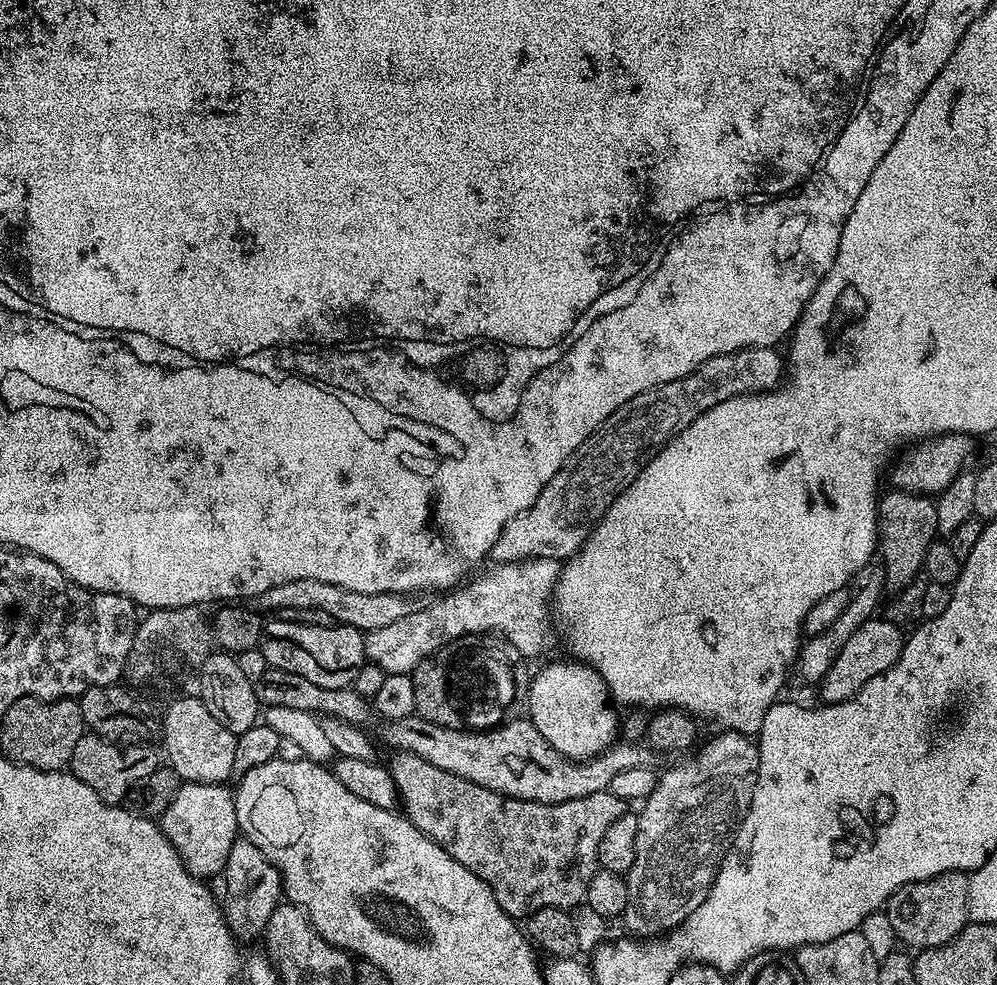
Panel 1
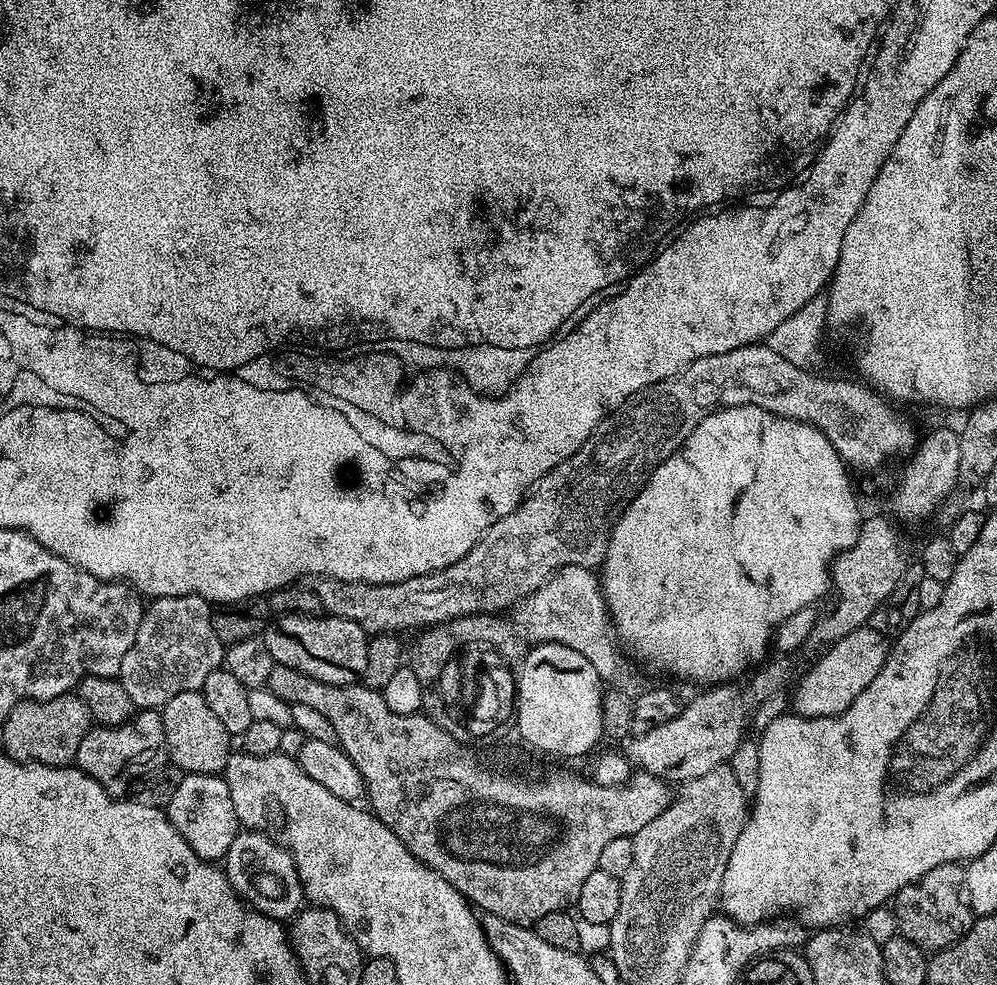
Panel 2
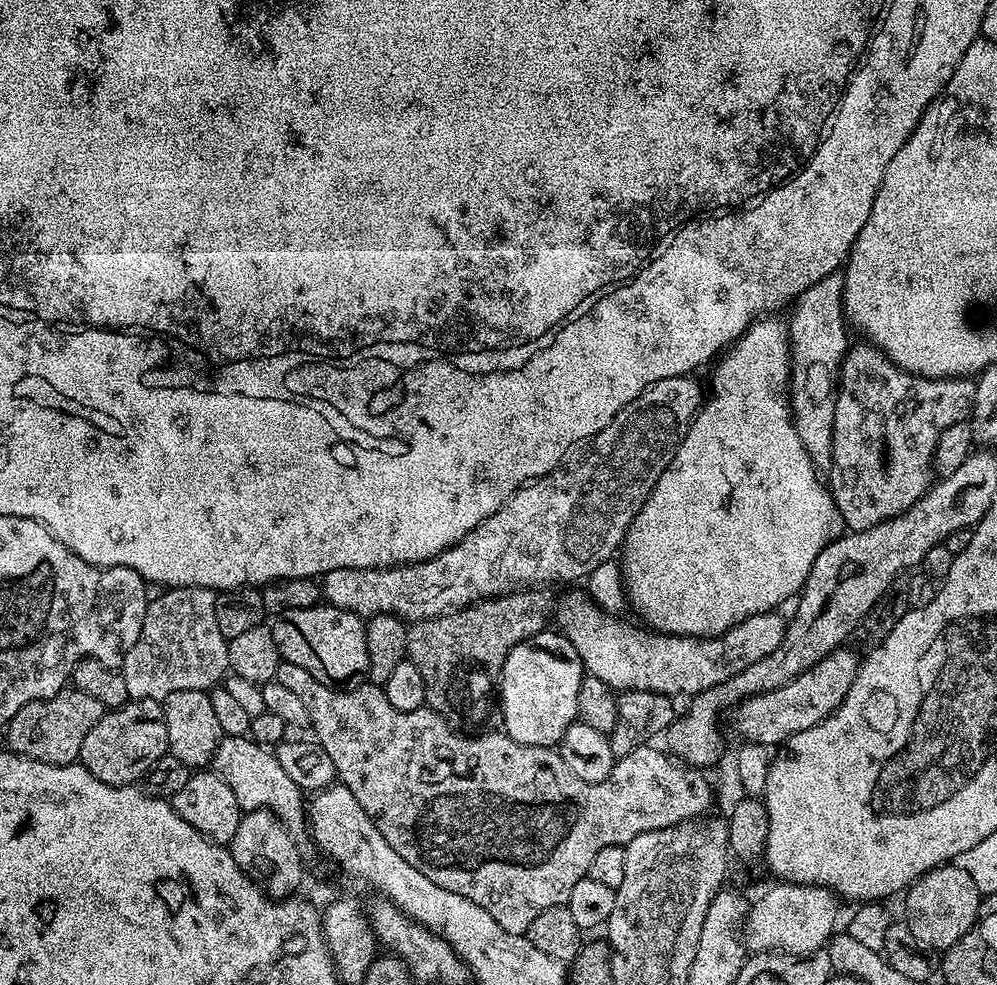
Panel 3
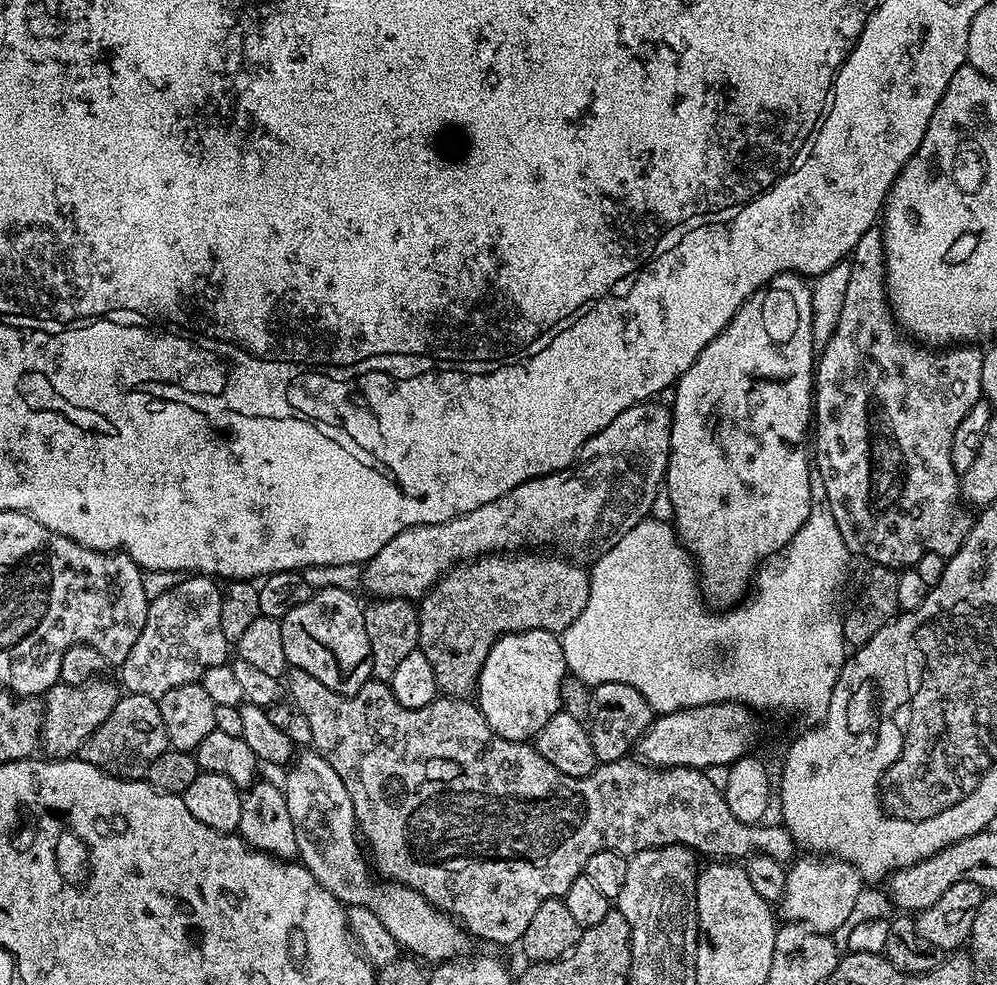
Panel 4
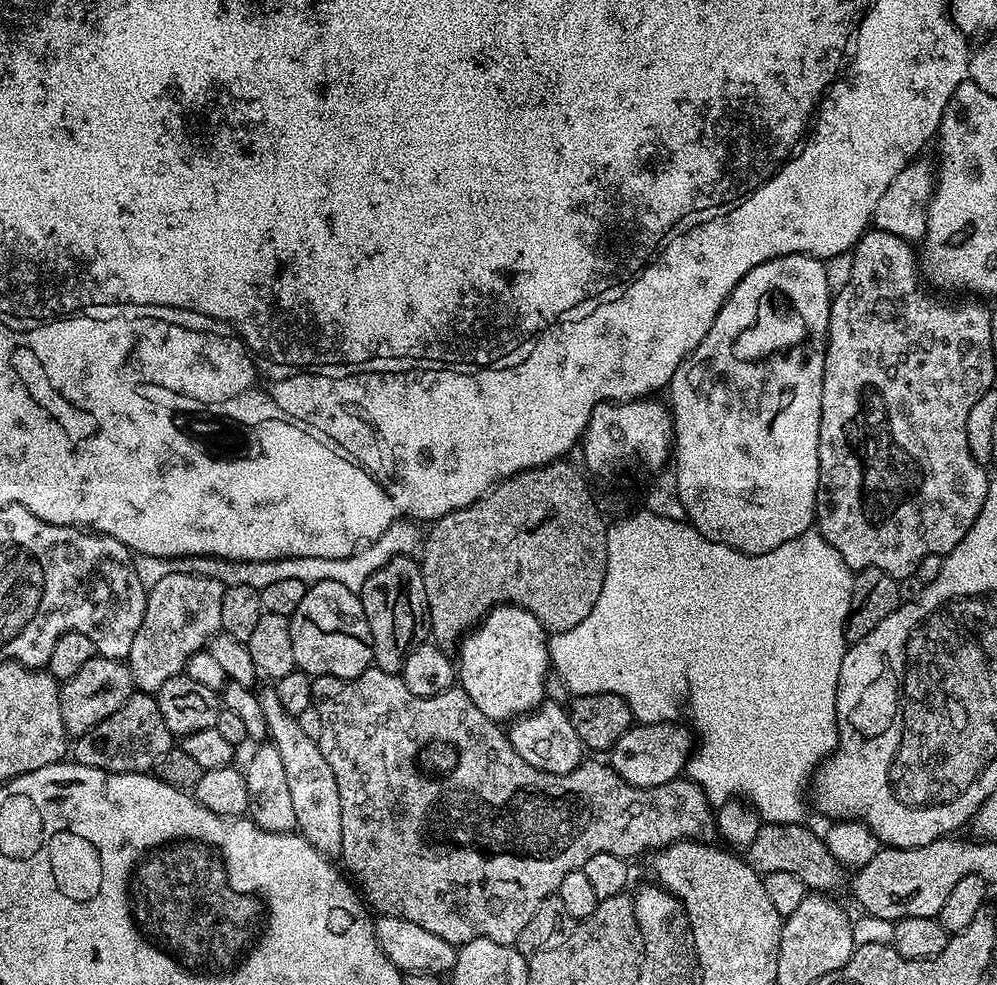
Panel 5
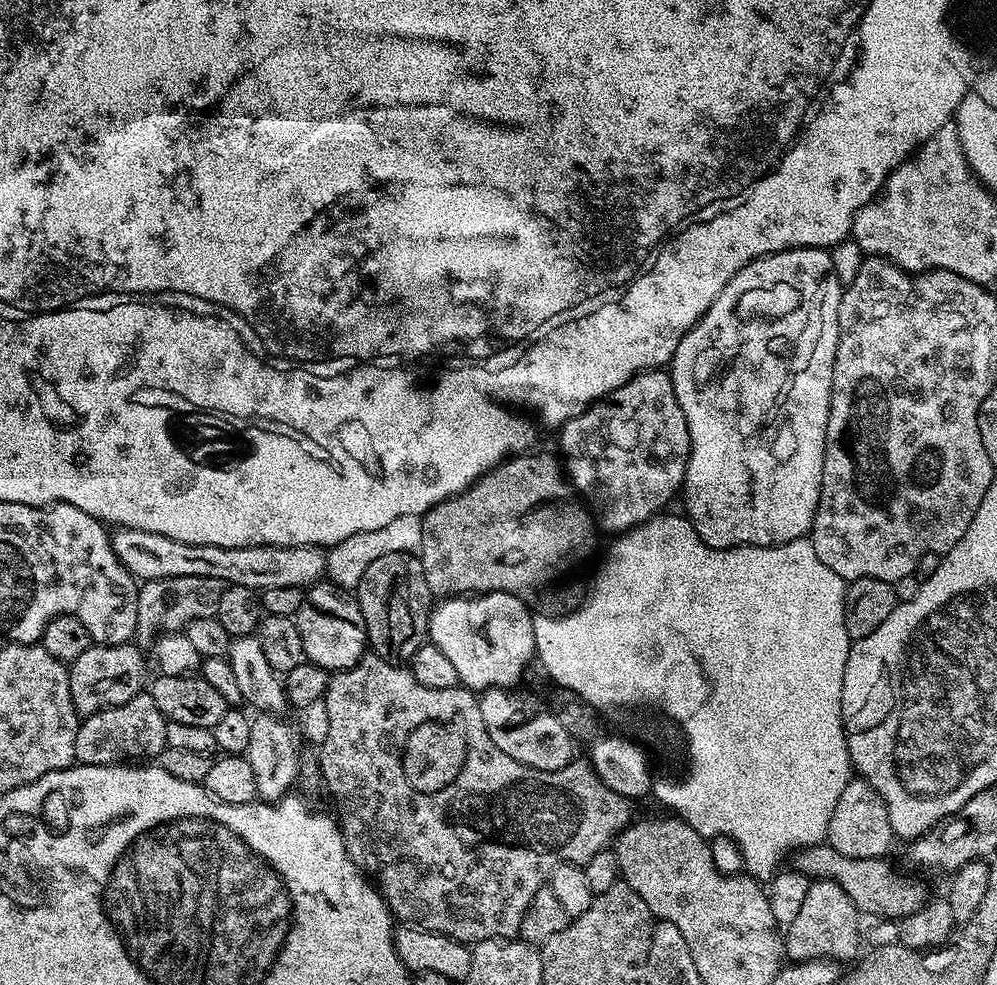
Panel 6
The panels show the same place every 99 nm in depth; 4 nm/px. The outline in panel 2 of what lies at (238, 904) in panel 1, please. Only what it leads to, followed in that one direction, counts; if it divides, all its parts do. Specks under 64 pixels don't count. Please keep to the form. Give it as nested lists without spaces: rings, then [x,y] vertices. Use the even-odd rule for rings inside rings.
[[[265,831],[237,832],[234,842],[230,842],[230,850],[224,855],[222,867],[232,889],[243,898],[244,903],[250,905],[255,912],[261,912],[263,916],[288,922],[301,911],[305,903],[304,887],[298,878],[294,858]]]

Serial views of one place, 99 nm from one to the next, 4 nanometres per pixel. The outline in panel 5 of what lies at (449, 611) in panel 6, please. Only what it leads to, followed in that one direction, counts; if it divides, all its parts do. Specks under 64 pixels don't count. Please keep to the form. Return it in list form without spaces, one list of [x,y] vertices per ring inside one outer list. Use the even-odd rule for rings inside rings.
[[[512,604],[493,608],[475,630],[459,641],[459,687],[486,718],[497,722],[511,722],[535,712],[546,700],[544,683],[548,680],[548,672],[550,676],[549,639],[544,625],[524,608]]]

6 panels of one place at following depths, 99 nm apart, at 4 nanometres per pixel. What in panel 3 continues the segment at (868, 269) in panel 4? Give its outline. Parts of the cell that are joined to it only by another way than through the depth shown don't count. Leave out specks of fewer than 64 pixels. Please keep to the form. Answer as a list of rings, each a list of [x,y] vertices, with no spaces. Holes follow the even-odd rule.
[[[859,343],[847,349],[840,363],[832,467],[826,476],[844,527],[853,532],[902,515],[927,494],[934,483],[938,438],[946,426],[969,419],[976,389],[968,378],[933,380],[905,372],[873,344]]]

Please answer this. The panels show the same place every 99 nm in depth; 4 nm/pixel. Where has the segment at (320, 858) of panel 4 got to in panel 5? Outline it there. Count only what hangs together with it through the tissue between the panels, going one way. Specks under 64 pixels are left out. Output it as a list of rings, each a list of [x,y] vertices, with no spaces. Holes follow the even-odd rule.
[[[275,687],[259,689],[258,695],[268,736],[282,754],[282,767],[286,769],[286,782],[290,789],[290,798],[294,802],[294,818],[299,835],[325,856],[335,857],[342,846],[342,806],[338,782],[334,782],[334,770],[330,770],[330,762],[322,758],[318,741],[304,733],[295,716],[286,714],[282,702],[278,702]]]

